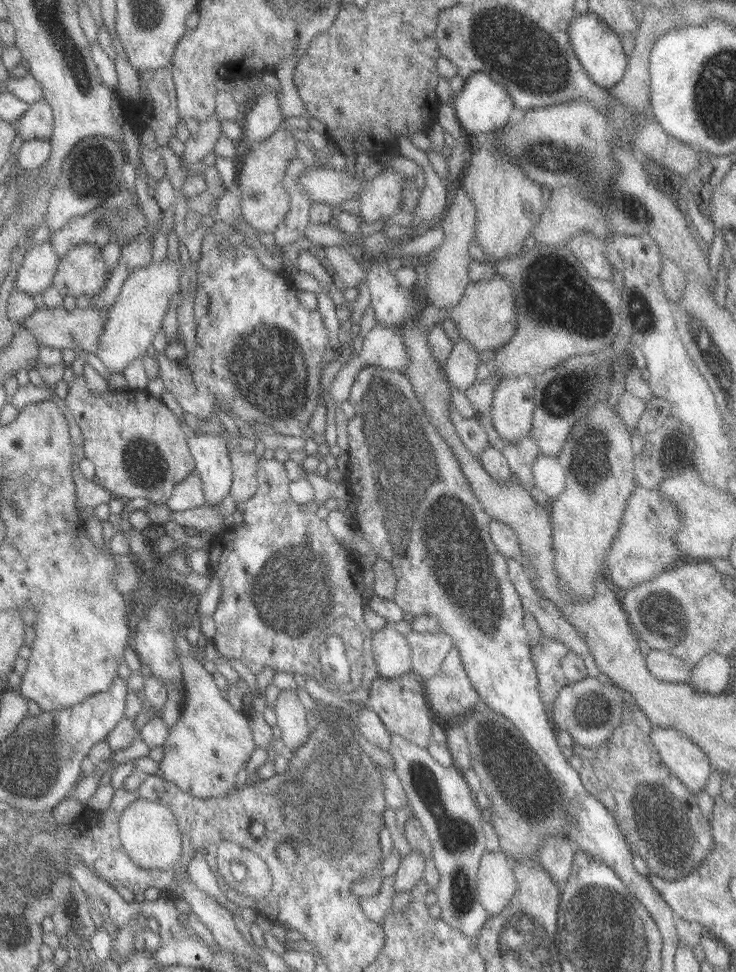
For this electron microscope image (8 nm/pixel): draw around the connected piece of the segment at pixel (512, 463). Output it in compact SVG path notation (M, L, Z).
M525 435L517 440L517 443L501 441L498 443L498 448L506 461L509 473L517 479L517 485L527 492L531 491L533 487L531 466L539 455L531 435Z

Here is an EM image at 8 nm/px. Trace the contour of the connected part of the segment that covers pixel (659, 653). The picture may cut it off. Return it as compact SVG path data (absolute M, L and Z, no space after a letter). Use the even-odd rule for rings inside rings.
M649 649L644 661L649 674L657 680L673 684L687 682L690 666L667 651Z

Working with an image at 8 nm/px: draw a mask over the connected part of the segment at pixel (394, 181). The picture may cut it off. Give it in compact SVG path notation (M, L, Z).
M386 168L377 176L373 176L371 182L363 183L358 194L360 202L358 216L362 222L372 223L393 215L398 208L404 180L403 176Z

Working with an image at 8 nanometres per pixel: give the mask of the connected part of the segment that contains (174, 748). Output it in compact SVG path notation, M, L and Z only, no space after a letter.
M176 650L182 675L182 710L175 725L163 741L162 759L158 762L158 776L176 786L179 790L189 793L195 798L219 798L232 790L237 770L244 766L251 752L256 748L251 738L248 718L233 708L219 695L219 686L213 682L212 675L203 669L202 664L195 661L194 655L182 655Z

